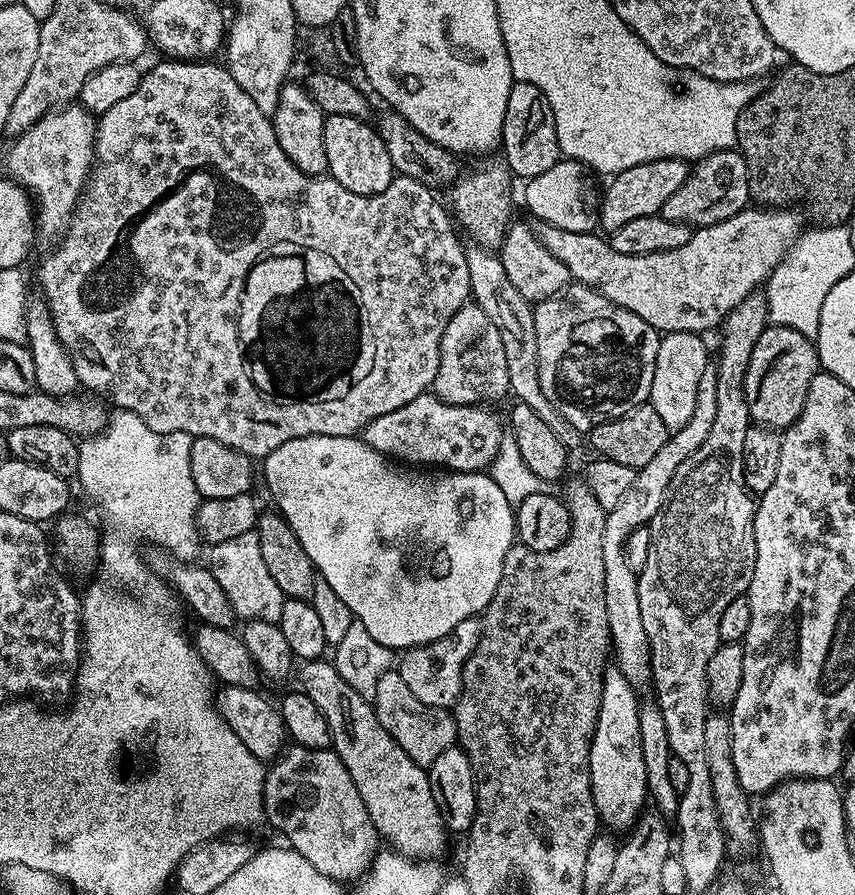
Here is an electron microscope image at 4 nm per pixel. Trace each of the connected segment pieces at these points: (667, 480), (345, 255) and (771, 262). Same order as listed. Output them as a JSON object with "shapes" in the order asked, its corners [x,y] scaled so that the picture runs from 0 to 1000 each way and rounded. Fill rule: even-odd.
{"shapes":[[[[830,409],[816,427],[815,448],[812,451],[812,463],[807,472],[802,472],[802,476],[798,476],[792,483],[785,484],[779,498],[774,498],[774,503],[770,503],[770,507],[765,507],[765,512],[760,512],[756,521],[746,524],[742,534],[742,543],[732,547],[727,561],[723,561],[723,565],[718,565],[718,570],[713,570],[709,579],[709,593],[704,597],[704,626],[705,631],[709,632],[709,650],[706,651],[709,691],[716,709],[719,739],[730,756],[738,762],[746,761],[747,755],[759,754],[760,721],[756,713],[756,699],[751,699],[751,677],[746,677],[746,650],[744,649],[746,640],[737,637],[737,632],[733,631],[730,610],[737,597],[742,597],[742,592],[761,585],[765,574],[770,574],[775,568],[793,521],[798,521],[798,516],[802,516],[805,508],[816,503],[821,494],[826,494],[830,485],[830,476],[835,476],[835,463],[839,455],[837,413],[836,410]]],[[[192,65],[189,67],[192,68],[188,72],[180,73],[174,80],[172,77],[165,84],[164,95],[161,101],[157,101],[157,105],[152,105],[143,114],[135,116],[135,118],[129,118],[129,123],[124,123],[116,131],[112,143],[112,181],[105,198],[105,204],[101,210],[101,218],[92,229],[91,239],[85,241],[84,250],[80,254],[80,258],[75,260],[73,267],[67,272],[71,273],[62,279],[61,286],[54,287],[47,295],[47,322],[51,325],[49,334],[55,340],[56,347],[61,350],[61,359],[65,364],[65,372],[69,373],[70,381],[74,382],[84,398],[84,403],[89,410],[90,426],[97,432],[99,429],[104,434],[99,434],[104,439],[116,440],[127,448],[131,446],[136,450],[135,455],[137,457],[161,463],[161,467],[166,467],[166,472],[171,472],[171,476],[175,476],[175,480],[188,483],[189,485],[215,483],[226,489],[230,487],[250,489],[255,494],[260,494],[264,498],[269,498],[274,503],[278,503],[283,507],[296,512],[313,509],[320,503],[325,503],[325,498],[330,498],[344,489],[358,489],[359,487],[416,487],[428,475],[437,472],[437,467],[447,467],[447,463],[456,463],[456,458],[465,458],[470,454],[475,454],[475,449],[497,441],[510,428],[517,373],[522,369],[526,355],[531,355],[533,347],[540,341],[549,339],[552,325],[550,320],[550,302],[545,302],[543,273],[540,268],[533,265],[535,254],[531,251],[525,234],[520,229],[518,232],[505,220],[504,212],[495,206],[497,202],[485,197],[460,196],[456,208],[451,208],[451,212],[447,212],[436,219],[425,219],[423,217],[414,217],[409,212],[405,212],[405,208],[400,208],[395,202],[388,200],[387,196],[358,196],[353,190],[349,190],[349,185],[344,185],[344,181],[339,181],[339,177],[335,177],[335,168],[330,168],[330,163],[325,163],[325,154],[320,150],[320,141],[318,140],[315,126],[302,123],[301,115],[297,114],[297,111],[292,109],[291,105],[288,105],[287,101],[283,101],[283,97],[278,96],[278,93],[270,86],[261,70],[239,72],[243,69],[226,69],[223,66],[207,65]],[[323,269],[337,269],[337,273],[327,273],[327,277],[318,277],[318,282],[313,282],[313,291],[309,291],[309,295],[304,295],[304,299],[299,299],[299,304],[295,304],[295,308],[299,308],[299,313],[295,313],[295,317],[299,317],[299,322],[304,322],[304,326],[290,326],[290,331],[299,331],[299,344],[295,344],[295,349],[285,349],[285,375],[290,375],[290,380],[295,380],[295,384],[299,384],[299,429],[297,429],[291,427],[282,410],[281,393],[277,392],[275,366],[273,365],[273,350],[276,345],[276,330],[281,325],[281,316],[285,311],[290,296],[299,291],[301,284],[309,282],[315,274],[323,273]],[[427,352],[430,353],[430,366],[435,366],[435,371],[440,371],[440,407],[435,407],[435,416],[430,416],[430,420],[426,420],[426,425],[421,425],[421,429],[416,429],[416,434],[412,434],[412,438],[407,438],[407,442],[402,442],[402,447],[377,449],[377,442],[388,442],[388,434],[402,434],[405,431],[405,429],[398,429],[398,425],[405,425],[405,420],[412,418],[412,413],[419,407],[419,400],[421,400],[423,391],[430,391],[430,389],[426,389],[426,387],[430,387],[430,384],[426,384],[426,373],[428,373],[426,371]],[[303,437],[310,438],[313,442],[319,442],[323,447],[333,447],[337,451],[316,449],[313,446],[308,445]]],[[[876,230],[863,239],[849,244],[839,250],[813,256],[802,275],[793,275],[793,279],[766,282],[754,286],[742,284],[723,284],[710,267],[706,268],[697,259],[673,259],[657,257],[653,253],[628,249],[627,265],[662,297],[665,309],[675,317],[684,317],[696,322],[713,337],[737,346],[737,351],[746,351],[751,360],[765,364],[768,371],[812,371],[828,373],[832,366],[841,368],[854,346],[863,342],[873,332],[881,330],[888,320],[897,318],[898,309],[925,282],[931,267],[938,260],[936,241],[925,231],[904,232],[902,230]]]]}

